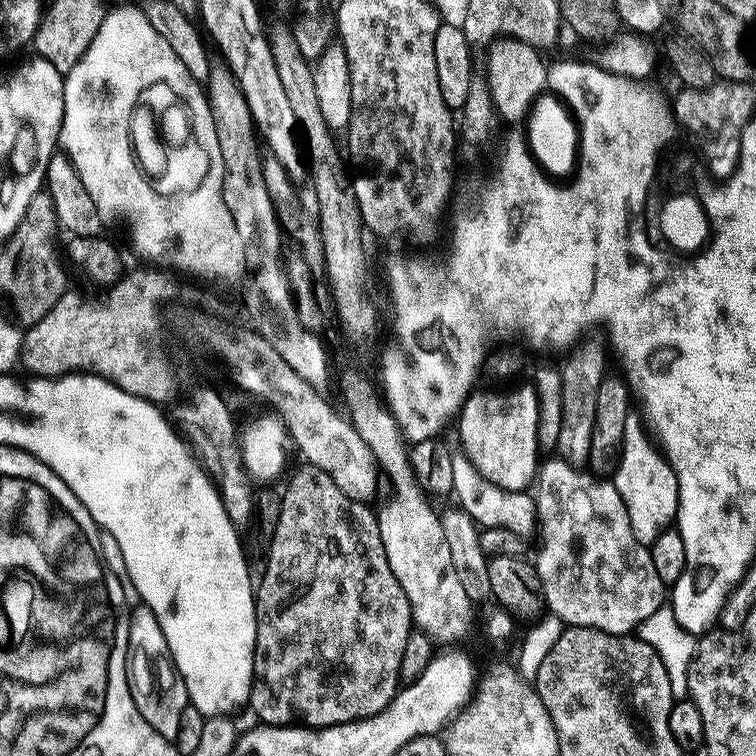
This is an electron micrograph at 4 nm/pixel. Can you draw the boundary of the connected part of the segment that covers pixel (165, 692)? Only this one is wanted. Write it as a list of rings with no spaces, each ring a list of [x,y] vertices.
[[[143,606],[137,607],[130,616],[131,623],[134,627],[130,632],[130,640],[134,647],[130,652],[130,683],[133,687],[132,697],[134,706],[138,706],[138,714],[162,734],[162,738],[175,741],[178,734],[178,718],[182,710],[190,703],[186,682],[181,680],[180,673],[177,672],[175,664],[170,662],[170,657],[163,647],[148,648],[144,639],[147,636],[156,636],[158,629],[153,623],[154,617],[150,609]]]

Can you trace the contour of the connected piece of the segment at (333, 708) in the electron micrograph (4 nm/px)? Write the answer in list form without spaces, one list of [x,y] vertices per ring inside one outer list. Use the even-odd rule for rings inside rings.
[[[301,463],[301,468],[297,470],[292,476],[292,481],[288,484],[288,489],[283,489],[280,501],[282,502],[282,514],[278,518],[278,530],[274,530],[274,538],[272,539],[272,547],[268,549],[268,562],[264,566],[264,571],[259,577],[258,583],[254,588],[254,595],[256,597],[256,645],[254,646],[254,670],[252,671],[252,694],[250,697],[250,709],[257,716],[261,725],[281,725],[281,726],[307,726],[309,729],[317,730],[324,728],[331,728],[334,724],[350,723],[356,720],[363,720],[367,716],[378,714],[384,708],[388,707],[394,695],[394,689],[397,687],[396,675],[400,672],[400,667],[404,664],[404,651],[408,648],[408,635],[414,632],[414,625],[412,623],[412,611],[410,604],[406,598],[402,586],[398,586],[398,580],[394,578],[394,574],[388,565],[388,559],[384,553],[382,546],[382,538],[380,537],[380,521],[375,511],[371,512],[369,505],[362,501],[354,501],[353,498],[348,498],[346,494],[338,488],[336,482],[330,474],[319,469],[318,466],[310,463]]]

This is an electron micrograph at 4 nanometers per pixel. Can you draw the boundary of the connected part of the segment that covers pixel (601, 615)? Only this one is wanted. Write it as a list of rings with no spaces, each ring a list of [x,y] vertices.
[[[559,458],[547,460],[550,461],[539,469],[538,490],[534,494],[542,536],[544,532],[542,548],[534,563],[543,583],[545,607],[566,626],[597,628],[618,637],[631,633],[666,600],[666,585],[654,570],[649,545],[634,538],[634,530],[630,530],[630,514],[626,514],[626,506],[615,483],[595,480],[588,470],[571,468]]]

